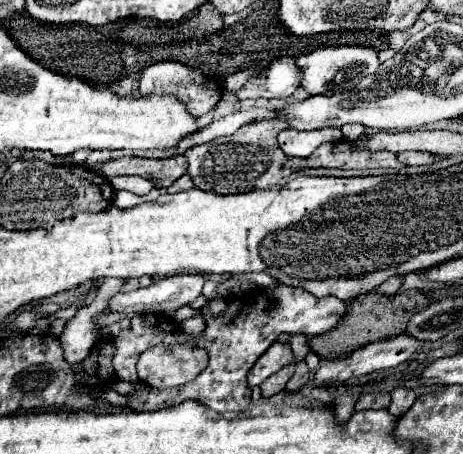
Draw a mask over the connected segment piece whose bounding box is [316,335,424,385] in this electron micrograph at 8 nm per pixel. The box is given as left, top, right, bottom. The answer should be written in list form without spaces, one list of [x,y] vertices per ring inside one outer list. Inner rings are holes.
[[[408,335],[368,343],[364,347],[358,347],[342,361],[324,361],[316,371],[316,383],[328,383],[330,379],[348,383],[356,377],[364,377],[374,371],[398,367],[400,363],[408,361],[414,353],[418,353],[422,345],[422,341],[416,341]]]

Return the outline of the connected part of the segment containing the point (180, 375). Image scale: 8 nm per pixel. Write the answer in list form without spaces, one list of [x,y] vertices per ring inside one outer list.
[[[188,343],[174,347],[158,345],[140,355],[138,377],[150,387],[178,387],[194,380],[205,369],[208,360],[207,351]]]

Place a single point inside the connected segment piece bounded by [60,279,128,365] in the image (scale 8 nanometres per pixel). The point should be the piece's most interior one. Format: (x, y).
(80, 335)

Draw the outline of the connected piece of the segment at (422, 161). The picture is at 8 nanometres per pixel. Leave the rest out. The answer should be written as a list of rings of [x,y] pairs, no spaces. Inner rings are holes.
[[[402,151],[402,153],[396,153],[396,159],[404,165],[428,165],[434,161],[432,155],[422,151]]]

